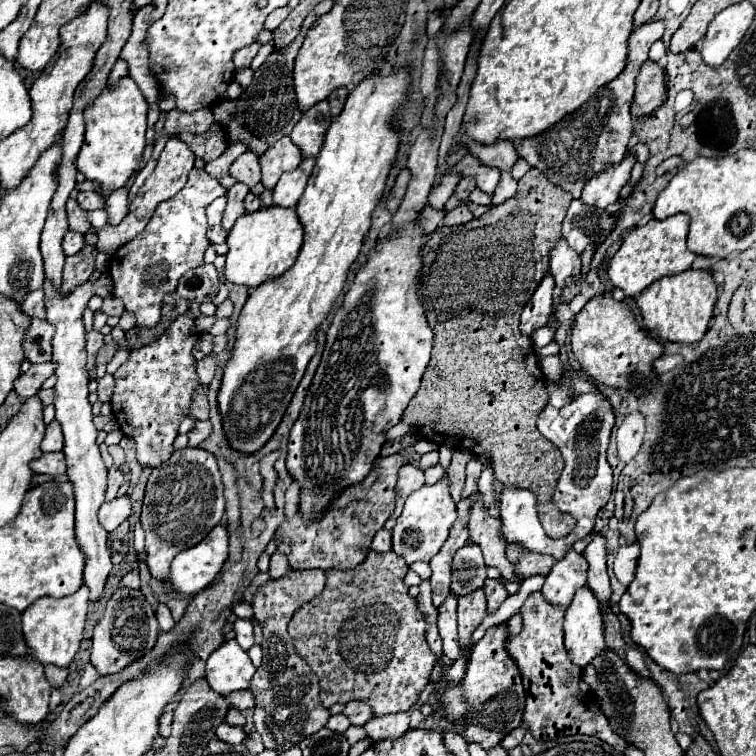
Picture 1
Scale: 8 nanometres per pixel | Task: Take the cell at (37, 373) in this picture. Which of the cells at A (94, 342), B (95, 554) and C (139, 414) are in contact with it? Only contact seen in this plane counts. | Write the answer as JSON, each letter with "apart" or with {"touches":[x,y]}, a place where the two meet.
{"A":"apart","B":{"touches":[54,365]},"C":"apart"}

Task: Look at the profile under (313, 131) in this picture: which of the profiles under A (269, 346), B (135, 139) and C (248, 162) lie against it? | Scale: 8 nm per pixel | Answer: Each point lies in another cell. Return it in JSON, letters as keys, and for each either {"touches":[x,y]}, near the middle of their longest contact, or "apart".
{"A":{"touches":[324,138]},"B":"apart","C":"apart"}

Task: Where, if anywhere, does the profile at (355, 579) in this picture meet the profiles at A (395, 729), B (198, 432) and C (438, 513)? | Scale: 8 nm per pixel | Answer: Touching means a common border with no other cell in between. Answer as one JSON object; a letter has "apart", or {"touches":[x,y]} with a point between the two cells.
{"A":{"touches":[390,714]},"B":"apart","C":{"touches":[401,556]}}

